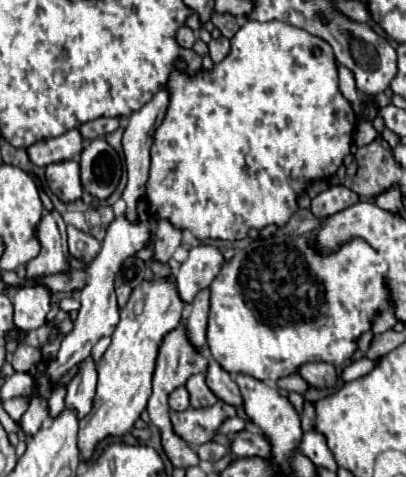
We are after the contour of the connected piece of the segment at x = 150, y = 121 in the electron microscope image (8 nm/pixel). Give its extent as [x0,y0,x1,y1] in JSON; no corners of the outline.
[123,87,169,223]

